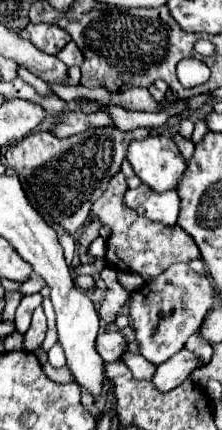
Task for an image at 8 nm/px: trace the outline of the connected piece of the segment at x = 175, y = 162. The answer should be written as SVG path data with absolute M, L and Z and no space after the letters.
M163 134L147 136L145 140L129 144L127 160L131 162L135 174L155 192L177 190L187 170L187 162L177 144Z

